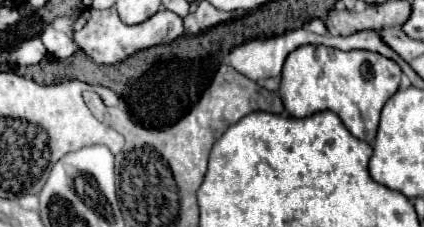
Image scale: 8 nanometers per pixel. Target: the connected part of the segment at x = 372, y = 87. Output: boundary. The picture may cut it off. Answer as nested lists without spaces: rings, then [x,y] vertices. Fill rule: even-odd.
[[[323,45],[295,49],[283,65],[279,95],[291,117],[303,119],[319,111],[333,111],[353,137],[373,143],[385,101],[393,97],[401,83],[401,67],[373,51],[339,51]]]

